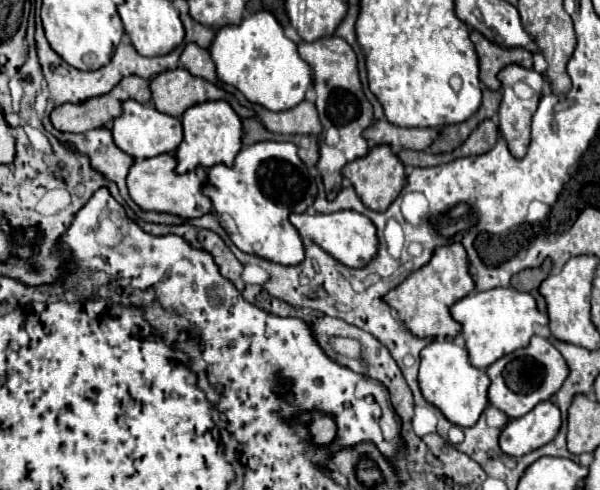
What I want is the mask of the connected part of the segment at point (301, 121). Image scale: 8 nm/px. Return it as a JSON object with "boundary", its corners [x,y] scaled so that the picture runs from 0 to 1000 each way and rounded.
{"boundary":[[[505,204],[498,216],[472,229],[455,229],[438,216],[425,216],[425,229],[428,241],[438,249],[438,257],[452,269],[515,273],[515,278],[532,278],[538,269],[538,257],[528,237],[528,220],[515,204]]]}

